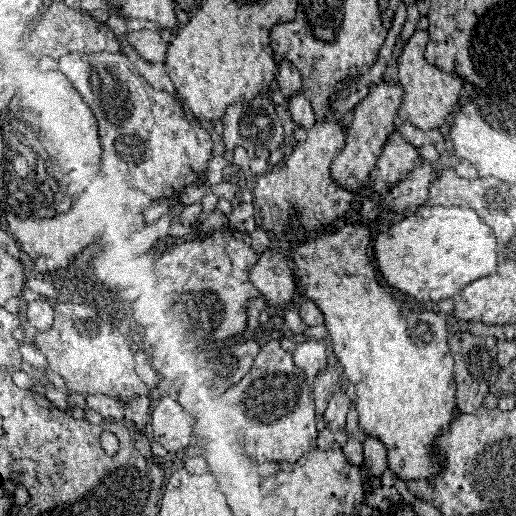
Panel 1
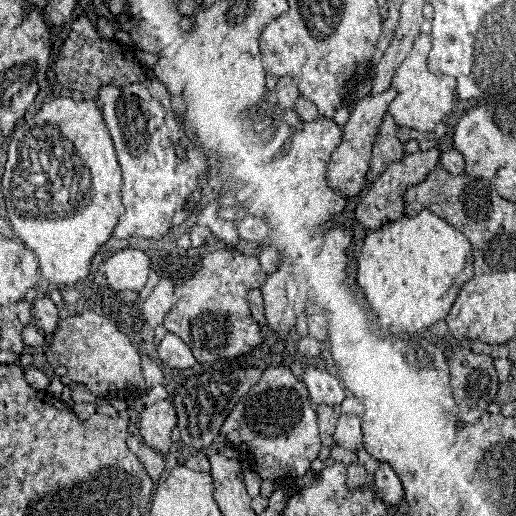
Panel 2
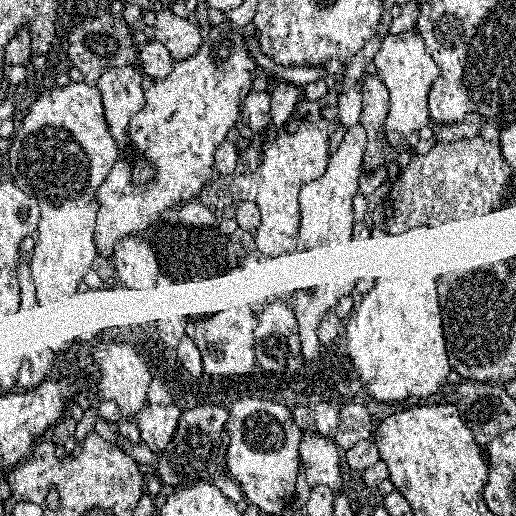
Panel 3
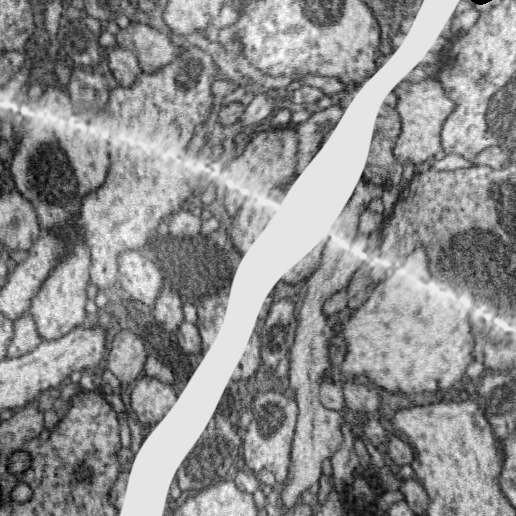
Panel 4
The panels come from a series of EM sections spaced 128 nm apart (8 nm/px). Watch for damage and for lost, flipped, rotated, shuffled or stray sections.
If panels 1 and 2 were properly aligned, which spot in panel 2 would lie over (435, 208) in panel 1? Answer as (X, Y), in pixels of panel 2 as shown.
(419, 207)

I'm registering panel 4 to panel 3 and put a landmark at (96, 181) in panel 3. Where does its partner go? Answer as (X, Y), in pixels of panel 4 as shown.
(90, 196)

